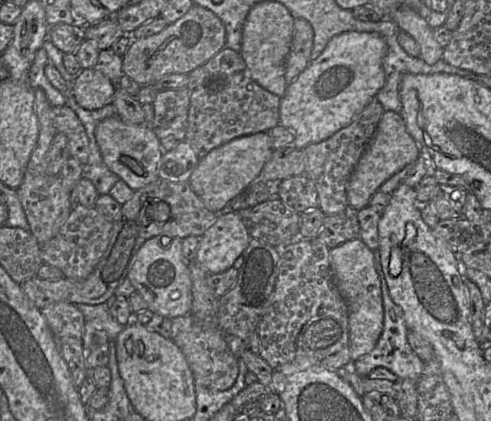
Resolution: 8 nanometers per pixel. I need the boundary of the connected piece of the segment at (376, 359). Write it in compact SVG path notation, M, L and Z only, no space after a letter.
M378 249L373 251L374 266L379 275L382 303L383 303L383 327L375 347L367 354L355 361L356 372L361 377L366 377L377 367L383 367L395 374L399 379L417 380L423 371L424 362L411 349L407 340L407 326L402 309L394 303L390 297L385 276L382 271L380 253Z

